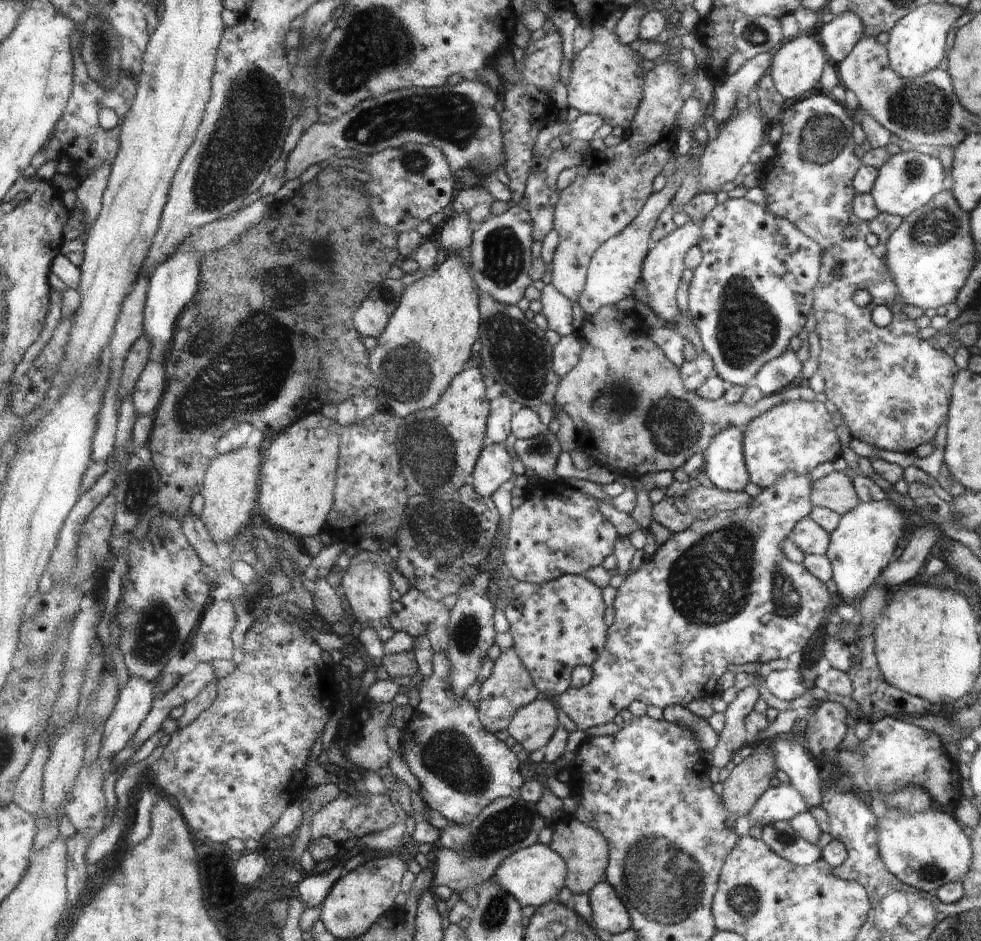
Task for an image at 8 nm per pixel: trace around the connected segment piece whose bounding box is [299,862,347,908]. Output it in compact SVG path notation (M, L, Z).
M339 862L337 868L325 872L325 874L319 874L319 876L311 876L307 880L301 882L301 898L305 900L307 906L315 908L315 906L323 906L325 900L329 898L333 886L345 876L345 870L347 870L347 864Z

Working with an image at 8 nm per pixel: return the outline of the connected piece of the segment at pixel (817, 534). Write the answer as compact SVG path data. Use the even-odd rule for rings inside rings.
M809 516L795 524L787 540L791 540L805 556L825 556L829 548L829 534L819 528L819 524L811 522Z

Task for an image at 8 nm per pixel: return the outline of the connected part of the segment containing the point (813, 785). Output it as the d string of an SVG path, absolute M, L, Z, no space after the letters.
M775 738L771 746L777 756L777 766L781 772L789 776L791 786L803 796L809 808L819 806L823 780L819 780L821 770L809 756L809 752L795 740L783 740L783 738Z

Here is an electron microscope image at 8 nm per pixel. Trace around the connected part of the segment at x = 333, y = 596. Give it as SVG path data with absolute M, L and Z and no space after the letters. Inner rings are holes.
M321 578L315 582L315 606L319 614L327 620L329 626L335 622L343 622L345 608L343 608L343 592L339 588L333 588L333 584L327 578Z

